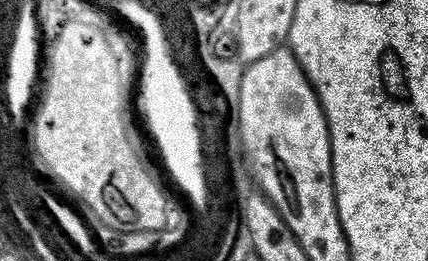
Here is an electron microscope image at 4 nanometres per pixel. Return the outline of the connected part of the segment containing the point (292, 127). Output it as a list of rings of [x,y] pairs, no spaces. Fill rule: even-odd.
[[[280,48],[261,60],[246,63],[242,67],[243,75],[239,78],[239,110],[237,116],[241,120],[242,139],[247,148],[242,152],[245,166],[251,169],[258,189],[267,201],[281,209],[281,190],[289,184],[295,186],[293,178],[297,170],[293,166],[309,166],[315,170],[313,178],[335,178],[331,167],[331,137],[327,134],[327,121],[323,115],[323,105],[311,86],[307,75],[299,68],[299,61],[290,49]]]

